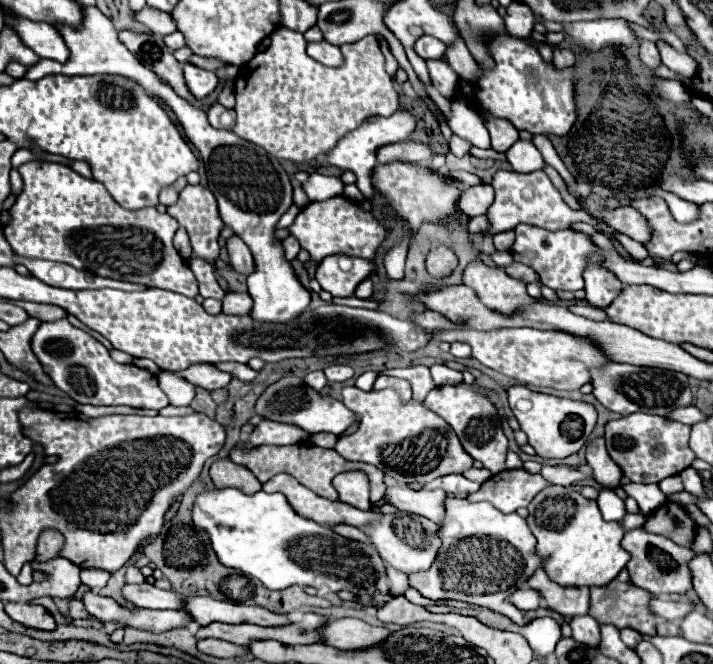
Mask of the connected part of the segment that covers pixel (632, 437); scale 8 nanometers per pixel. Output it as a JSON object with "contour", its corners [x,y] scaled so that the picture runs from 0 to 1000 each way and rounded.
{"contour":[[[891,620],[868,633],[857,633],[849,642],[849,666],[854,687],[874,705],[874,714],[885,726],[913,729],[927,726],[935,717],[947,717],[966,705],[975,684],[966,675],[969,642],[933,627],[916,627],[905,620]]]}

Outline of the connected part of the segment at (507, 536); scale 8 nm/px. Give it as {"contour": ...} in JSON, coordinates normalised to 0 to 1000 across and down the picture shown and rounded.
{"contour":[[[627,747],[624,768],[627,777],[616,798],[621,825],[616,828],[610,849],[599,861],[574,867],[576,886],[588,889],[596,901],[633,901],[697,919],[700,889],[728,889],[739,880],[742,867],[762,852],[759,837],[753,837],[750,807],[739,783],[728,774],[705,774],[686,756],[663,759],[638,747]]]}

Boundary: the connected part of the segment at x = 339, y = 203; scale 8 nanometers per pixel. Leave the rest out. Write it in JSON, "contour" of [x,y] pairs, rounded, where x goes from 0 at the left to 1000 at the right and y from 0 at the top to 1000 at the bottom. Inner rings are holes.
{"contour":[[[467,295],[453,304],[431,307],[405,340],[408,352],[422,364],[428,377],[433,377],[442,395],[450,395],[456,386],[464,383],[487,383],[504,389],[523,389],[526,377],[534,370],[540,358],[537,340],[518,322],[504,316],[492,301],[481,295]]]}

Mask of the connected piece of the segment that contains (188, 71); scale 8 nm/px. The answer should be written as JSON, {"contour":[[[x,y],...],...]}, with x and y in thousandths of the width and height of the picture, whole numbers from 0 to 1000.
{"contour":[[[262,93],[257,99],[257,108],[259,108],[259,123],[265,130],[265,136],[271,139],[273,148],[285,151],[290,142],[296,142],[302,136],[302,130],[307,127],[307,117],[302,108],[296,105],[285,105],[268,93]]]}

